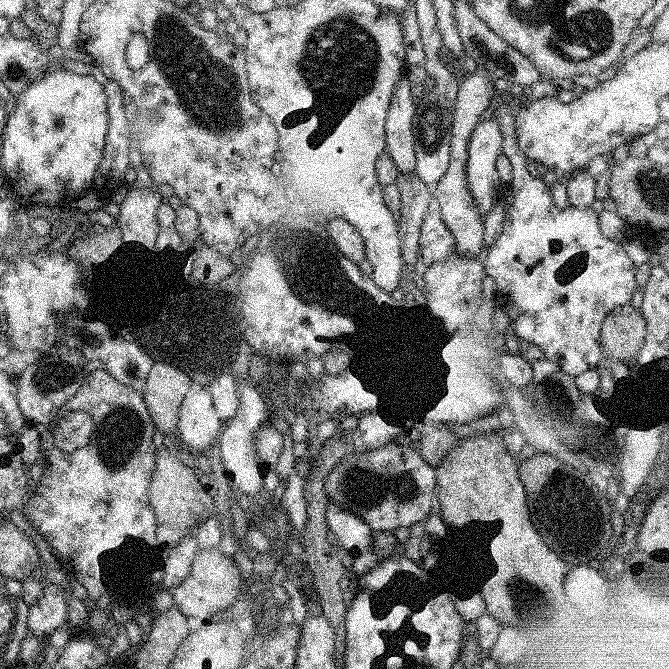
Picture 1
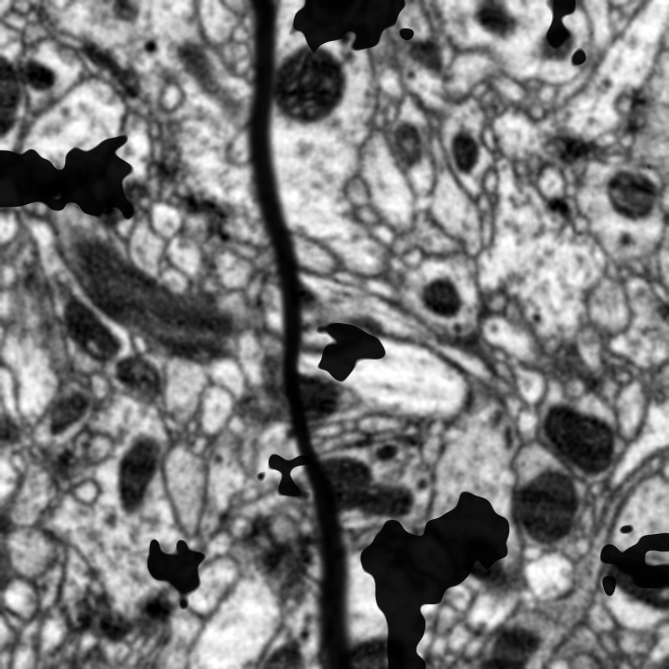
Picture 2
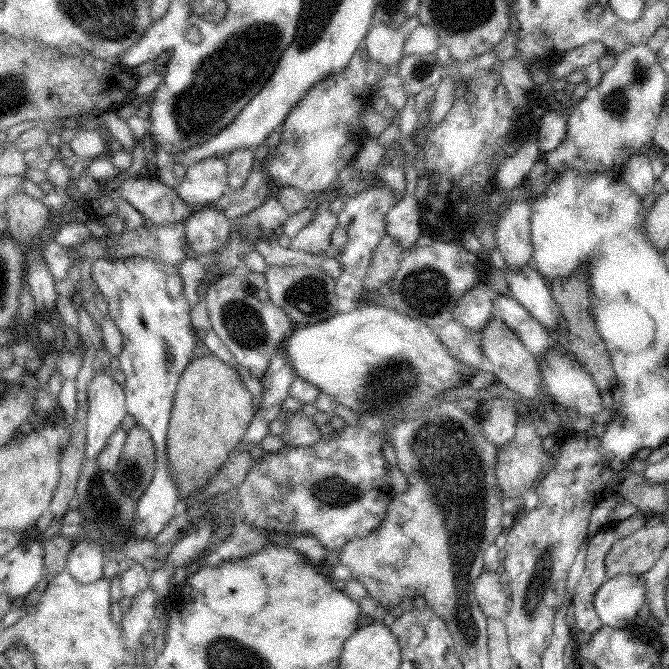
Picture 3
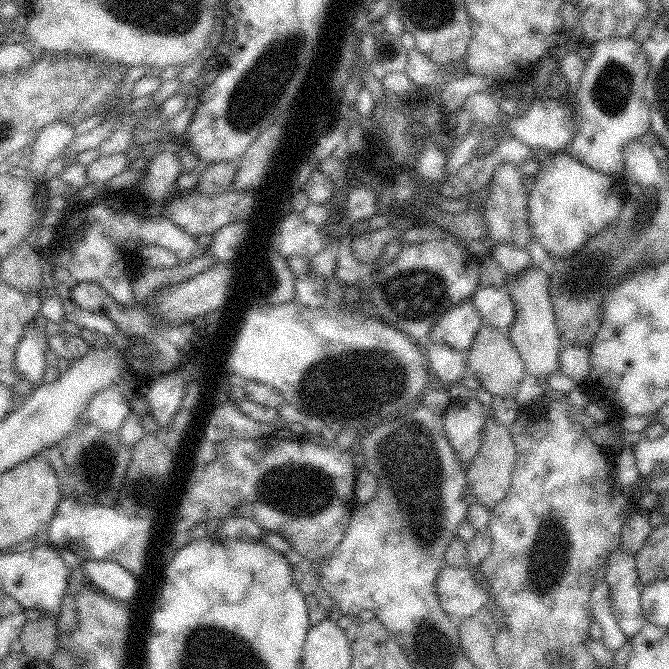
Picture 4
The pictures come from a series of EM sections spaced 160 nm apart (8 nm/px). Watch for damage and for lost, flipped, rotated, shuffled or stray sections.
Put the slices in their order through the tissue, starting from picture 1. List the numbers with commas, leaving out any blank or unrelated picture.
1, 2, 4, 3

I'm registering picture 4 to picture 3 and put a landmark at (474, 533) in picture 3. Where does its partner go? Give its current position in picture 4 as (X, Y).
(438, 534)

